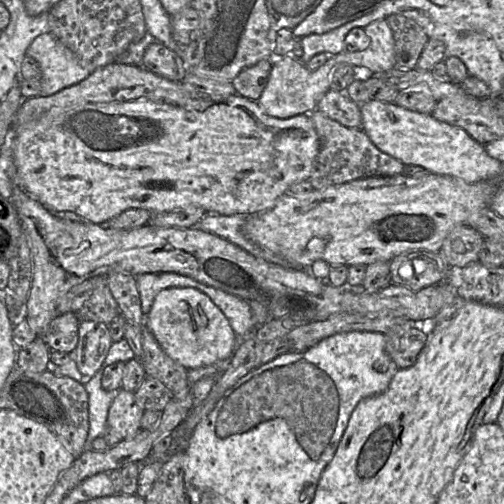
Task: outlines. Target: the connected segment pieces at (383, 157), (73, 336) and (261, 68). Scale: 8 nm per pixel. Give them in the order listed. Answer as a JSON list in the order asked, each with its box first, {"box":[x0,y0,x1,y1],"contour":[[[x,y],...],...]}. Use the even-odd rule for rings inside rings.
[{"box":[309,108,404,189],"contour":[[[317,108],[309,114],[320,141],[319,153],[309,178],[314,189],[324,189],[371,176],[394,176],[403,173],[404,164],[381,151],[362,128],[346,127]]]},{"box":[40,313,80,353],"contour":[[[75,313],[57,316],[40,337],[51,351],[72,353],[78,344],[79,323],[80,320]]]},{"box":[232,58,274,102],"contour":[[[266,58],[251,67],[243,69],[232,81],[236,93],[258,102],[267,86],[274,63]]]}]

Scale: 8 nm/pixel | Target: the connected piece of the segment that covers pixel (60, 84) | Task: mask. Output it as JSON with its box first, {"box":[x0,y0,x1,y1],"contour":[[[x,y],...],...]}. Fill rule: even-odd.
{"box":[27,32,91,96],"contour":[[[50,32],[37,36],[27,49],[27,55],[37,61],[42,72],[39,96],[53,95],[64,88],[80,83],[91,74],[81,65],[77,56]]]}

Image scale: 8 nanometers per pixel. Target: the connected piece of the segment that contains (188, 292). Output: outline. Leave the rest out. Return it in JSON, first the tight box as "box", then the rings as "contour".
{"box":[144,287,238,369],"contour":[[[173,287],[155,297],[144,325],[164,352],[186,369],[195,369],[230,360],[238,346],[238,337],[223,312],[208,295],[196,288]]]}

